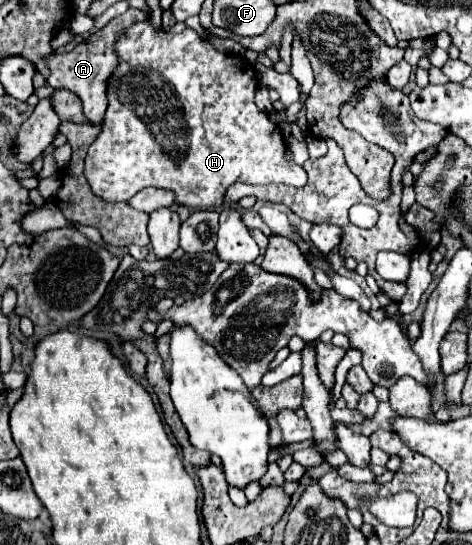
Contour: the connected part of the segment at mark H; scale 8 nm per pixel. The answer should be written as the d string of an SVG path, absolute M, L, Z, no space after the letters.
M149 20L131 24L129 28L125 28L125 32L119 32L119 38L115 40L115 52L119 52L117 54L119 64L113 70L113 76L109 78L109 84L107 84L109 106L107 106L107 112L105 112L103 128L101 128L99 136L95 138L95 142L91 144L87 156L85 156L85 178L87 178L95 196L99 196L103 200L109 200L109 202L127 202L141 188L153 186L153 188L173 190L175 204L187 206L187 208L193 208L193 210L201 210L201 208L219 208L219 206L223 206L223 196L225 196L227 188L235 182L245 182L245 184L271 184L271 182L275 182L275 184L287 184L287 186L303 186L307 182L307 172L299 164L285 160L287 146L285 146L281 128L277 124L273 124L271 118L255 106L257 76L255 76L255 68L243 56L231 56L231 54L215 50L213 44L207 38L201 38L191 28L185 28L181 34L165 34L163 30L155 30Z

